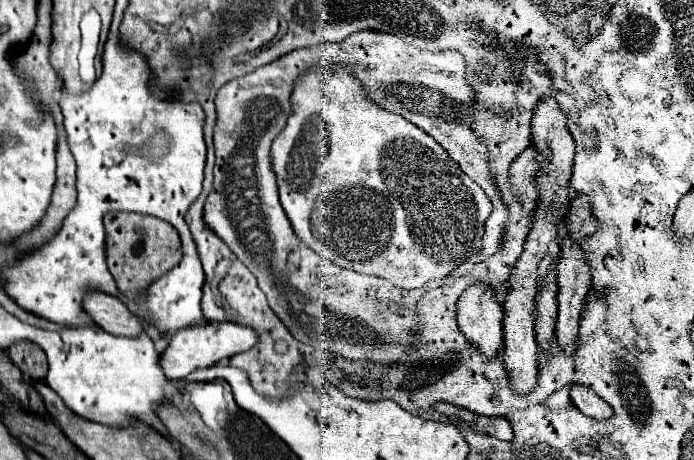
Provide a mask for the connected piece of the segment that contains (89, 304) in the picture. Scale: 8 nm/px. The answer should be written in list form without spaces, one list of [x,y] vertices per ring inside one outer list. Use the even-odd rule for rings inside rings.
[[[87,292],[87,296],[83,298],[83,310],[95,324],[111,334],[137,336],[143,330],[143,322],[137,320],[119,298],[105,292]]]

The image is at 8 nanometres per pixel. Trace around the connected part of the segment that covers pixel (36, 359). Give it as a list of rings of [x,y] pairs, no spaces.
[[[21,340],[21,342],[15,342],[7,352],[15,362],[15,366],[23,370],[25,376],[33,380],[43,380],[43,376],[47,374],[47,358],[37,344]]]

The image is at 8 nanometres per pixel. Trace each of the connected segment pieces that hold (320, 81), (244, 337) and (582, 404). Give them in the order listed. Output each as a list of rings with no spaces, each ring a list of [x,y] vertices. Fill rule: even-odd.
[[[327,66],[313,68],[303,78],[303,82],[295,86],[291,102],[295,106],[293,114],[289,116],[285,130],[273,142],[273,168],[279,176],[279,198],[283,210],[287,212],[287,218],[291,220],[299,240],[303,240],[323,258],[329,258],[341,268],[385,278],[399,288],[421,288],[423,284],[443,280],[453,268],[461,266],[469,256],[473,256],[473,242],[479,242],[479,232],[483,232],[483,224],[491,212],[491,204],[481,206],[481,202],[477,202],[477,184],[469,176],[465,176],[465,172],[461,172],[461,168],[451,160],[447,150],[435,138],[431,138],[419,126],[407,122],[403,116],[387,112],[371,102],[349,72],[335,72]]]
[[[203,322],[197,326],[183,328],[175,332],[169,340],[169,346],[163,352],[163,370],[165,376],[171,380],[181,380],[187,374],[191,374],[199,366],[211,366],[217,362],[223,362],[239,352],[247,352],[251,346],[259,342],[257,332],[251,326],[235,324],[235,322]]]
[[[571,384],[571,400],[573,404],[585,414],[595,420],[603,420],[611,416],[611,408],[605,400],[601,400],[591,388],[581,386],[581,384]]]

